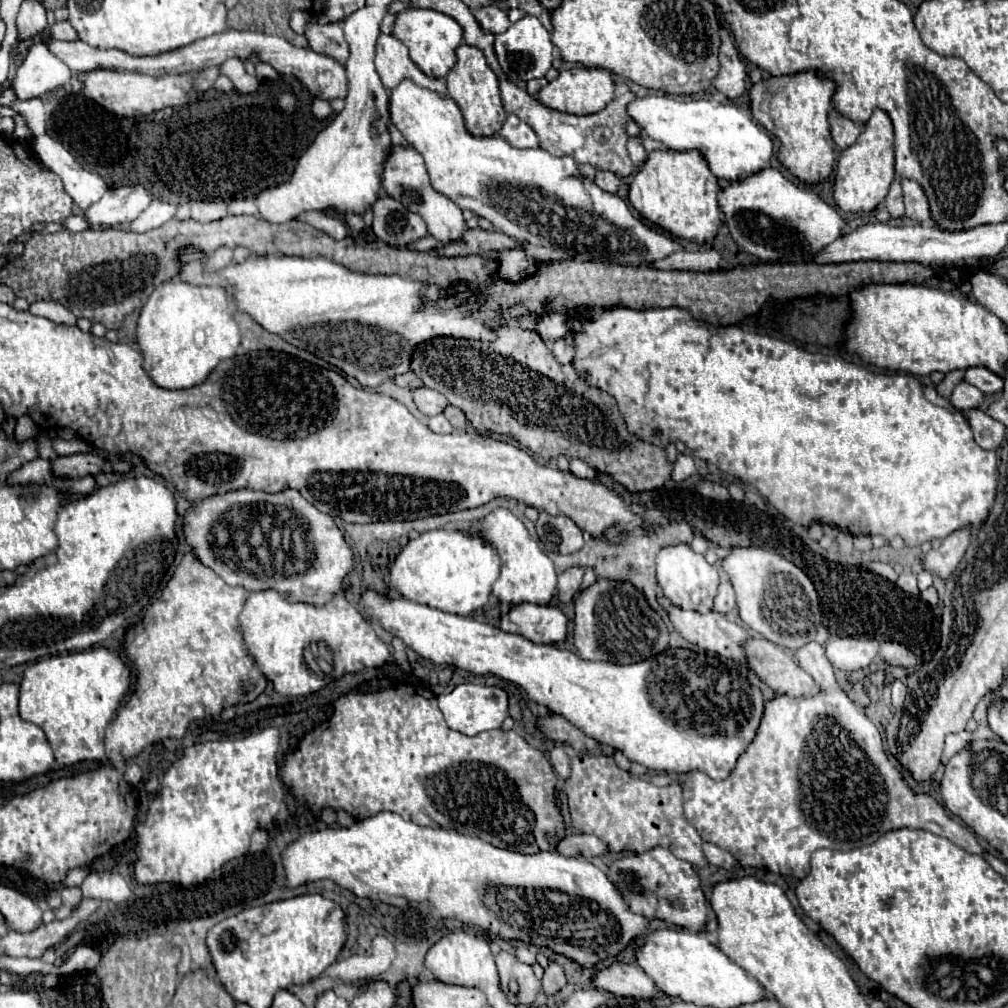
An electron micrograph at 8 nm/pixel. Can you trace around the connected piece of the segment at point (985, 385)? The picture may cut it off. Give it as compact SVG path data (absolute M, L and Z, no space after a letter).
M972 367L964 371L964 379L966 383L978 387L984 393L996 393L1004 387L1004 379L1000 379L998 375L994 375L992 371L984 369L984 367Z

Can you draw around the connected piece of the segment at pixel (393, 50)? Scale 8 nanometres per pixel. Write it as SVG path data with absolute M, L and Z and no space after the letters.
M380 35L376 43L376 71L386 89L394 89L402 79L410 79L420 87L436 91L438 95L446 97L446 83L444 79L430 79L424 75L408 57L408 49L392 35Z

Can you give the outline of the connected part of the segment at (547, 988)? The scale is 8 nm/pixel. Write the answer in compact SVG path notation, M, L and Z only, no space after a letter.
M550 963L550 967L544 971L544 977L542 977L542 993L556 995L560 989L564 989L564 985L566 985L564 969L558 963Z

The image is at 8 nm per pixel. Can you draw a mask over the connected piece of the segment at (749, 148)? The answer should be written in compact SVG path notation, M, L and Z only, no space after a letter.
M658 93L634 99L628 105L628 115L648 137L664 143L668 149L698 149L708 159L708 165L718 179L734 183L762 171L774 153L772 139L762 126L754 123L748 105L748 102L737 104L728 99L715 103L712 95L690 98Z

